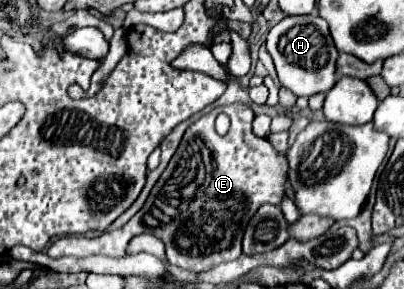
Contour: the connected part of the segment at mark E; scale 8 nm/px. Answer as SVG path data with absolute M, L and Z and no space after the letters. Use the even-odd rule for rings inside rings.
M247 103L211 109L187 127L181 145L151 189L145 205L125 227L101 233L99 237L61 237L47 249L47 255L53 259L67 255L124 256L131 237L151 231L165 243L169 263L181 269L207 271L219 263L237 259L241 255L243 229L255 209L261 203L279 205L285 195L287 159L279 157L265 137L253 133L253 119L253 107ZM219 113L231 117L229 133L223 137L215 131L215 117Z

